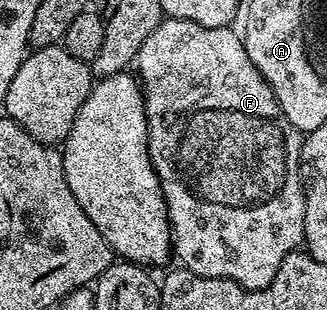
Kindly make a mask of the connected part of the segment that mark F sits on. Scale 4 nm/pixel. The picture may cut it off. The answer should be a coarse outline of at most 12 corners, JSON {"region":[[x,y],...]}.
{"region":[[233,28],[144,39],[181,268],[264,289],[305,242],[303,134]]}

